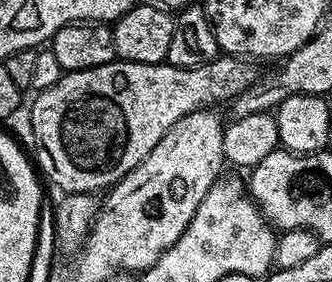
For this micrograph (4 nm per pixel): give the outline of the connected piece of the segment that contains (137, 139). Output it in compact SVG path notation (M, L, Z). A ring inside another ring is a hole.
M220 53L219 57L205 64L197 64L197 68L168 66L166 61L137 64L116 60L97 68L68 70L61 80L57 80L57 84L53 84L53 88L38 91L35 99L30 99L35 137L34 161L44 175L47 173L51 177L52 184L60 186L67 194L106 191L133 168L137 168L137 164L141 164L141 160L145 160L145 156L157 148L161 136L165 136L165 132L169 132L169 128L181 120L181 116L194 110L214 107L214 102L230 103L232 98L260 81L259 66L258 61Z

